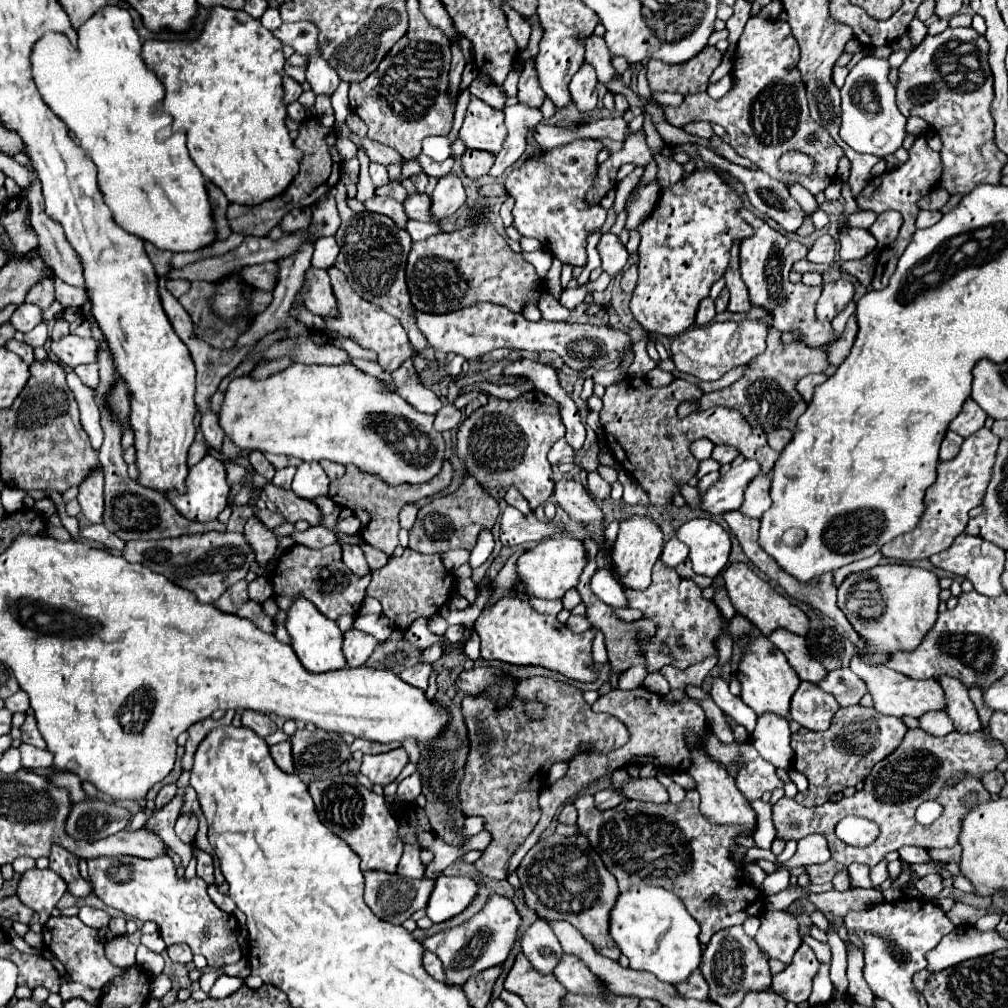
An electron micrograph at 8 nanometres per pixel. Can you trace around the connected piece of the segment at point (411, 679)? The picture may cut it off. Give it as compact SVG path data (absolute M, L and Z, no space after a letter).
M418 664L418 666L412 666L412 668L406 668L400 678L404 682L408 682L410 686L416 686L420 690L426 690L428 688L428 678L430 678L430 672L432 672L432 666L430 664Z

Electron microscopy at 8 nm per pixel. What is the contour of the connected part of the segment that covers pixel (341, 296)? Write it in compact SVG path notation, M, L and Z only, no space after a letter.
M328 268L328 274L330 274L330 280L332 280L332 288L334 288L334 294L338 298L338 306L340 306L340 316L334 318L334 320L326 320L326 326L334 332L340 332L342 336L354 340L356 344L360 344L362 348L368 348L368 350L374 350L378 354L378 362L388 370L388 372L394 372L398 370L406 360L412 358L412 344L406 336L406 330L402 328L402 324L386 314L384 310L378 310L378 306L362 300L352 288L350 284L346 282L346 276L338 270L338 268Z

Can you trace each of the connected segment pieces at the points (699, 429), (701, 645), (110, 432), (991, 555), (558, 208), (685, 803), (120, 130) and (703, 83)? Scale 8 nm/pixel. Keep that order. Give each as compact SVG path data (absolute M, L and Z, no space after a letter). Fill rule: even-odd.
M626 378L620 384L608 386L602 396L600 424L604 428L604 438L612 450L618 464L634 476L638 486L648 494L650 504L666 506L674 492L678 492L680 482L688 482L696 476L699 461L688 456L688 444L698 438L710 438L714 444L734 446L746 460L756 460L760 472L768 474L780 456L766 442L762 428L752 428L738 410L728 408L708 408L686 416L680 420L676 416L678 402L698 400L703 391L686 380L674 380L664 388L652 388L644 378Z
M658 560L654 564L650 588L648 590L626 590L626 596L630 598L630 608L642 610L644 618L654 620L654 624L658 626L656 636L646 642L644 656L646 656L646 666L650 672L658 672L662 664L672 664L678 668L692 666L694 662L700 662L704 656L718 654L714 640L724 630L728 630L732 634L732 638L736 640L736 638L748 636L750 628L752 628L752 622L740 614L736 614L730 624L724 624L724 618L722 618L720 610L716 608L716 604L712 600L704 600L702 590L692 580L680 578L674 572L674 568L666 566L662 560ZM676 640L682 640L682 646L676 646ZM664 642L670 646L670 656L664 656L660 652L660 644L664 644Z
M100 344L98 348L98 368L100 368L100 384L96 386L96 406L100 410L100 424L104 430L104 444L98 452L100 462L102 462L102 470L104 470L104 498L106 498L106 512L104 512L104 526L114 532L118 538L122 540L160 540L160 538L176 538L176 536L184 536L184 534L198 534L198 532L222 532L226 530L224 524L220 524L218 520L212 522L192 522L188 518L184 518L178 510L174 510L174 506L166 500L164 494L138 486L138 482L128 478L128 466L122 460L122 446L120 446L120 428L118 422L114 420L114 414L110 412L110 408L106 406L106 396L110 392L110 388L116 382L116 374L110 362L110 352L104 344Z
M960 534L954 544L940 552L940 554L934 554L930 558L930 562L936 566L936 568L942 568L950 574L956 574L956 576L964 576L966 580L970 580L974 584L974 590L978 594L986 594L986 596L1002 596L1006 592L1006 588L1002 586L1002 572L1004 572L1004 550L998 548L998 546L992 546L992 542L986 542L984 538L970 538L968 534Z
M578 138L574 142L568 142L564 146L544 150L536 160L526 160L518 168L514 168L508 178L506 178L506 188L510 196L516 200L512 208L514 222L512 226L522 234L522 236L532 236L542 242L544 248L548 248L562 264L570 266L586 266L586 238L590 232L596 232L602 228L606 220L606 210L598 206L586 206L584 196L592 188L596 180L598 152L604 146L599 140L590 140L590 138Z
M688 790L686 798L680 804L650 804L650 802L638 802L638 800L624 800L616 808L600 812L594 808L592 794L578 794L572 804L578 810L578 826L582 828L582 834L590 840L590 844L598 850L600 858L604 860L604 866L614 874L618 880L620 890L628 890L634 884L654 884L662 886L682 898L686 904L686 910L700 922L700 944L706 946L718 930L724 930L734 924L744 924L750 916L762 916L766 910L766 898L756 888L746 872L734 864L732 856L736 848L740 846L736 842L738 836L752 836L750 830L742 830L740 826L722 826L710 822L700 812L700 798L696 790ZM712 896L718 898L718 904L712 904Z
M106 6L106 10L94 14L94 18L78 30L78 46L72 46L64 34L46 34L38 46L34 46L32 74L44 102L60 120L64 120L96 164L98 188L112 212L114 222L140 240L154 244L158 250L174 254L196 252L216 242L216 226L206 180L188 156L184 132L160 136L172 126L170 114L156 110L162 104L166 90L158 76L146 66L140 52L142 42L134 30L130 12L126 8Z
M708 46L702 50L702 54L698 54L698 58L692 58L682 66L666 66L664 62L650 60L646 64L648 84L652 90L678 92L682 96L704 92L708 88L708 78L720 60L722 52L718 52L714 46Z

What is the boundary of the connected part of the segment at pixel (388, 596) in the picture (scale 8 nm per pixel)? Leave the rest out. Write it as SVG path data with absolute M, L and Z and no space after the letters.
M408 548L400 558L392 556L384 568L372 572L372 582L366 594L376 598L384 608L384 616L394 626L400 626L404 630L412 624L414 618L430 618L450 602L450 598L454 596L454 576L446 572L440 554L426 556Z

